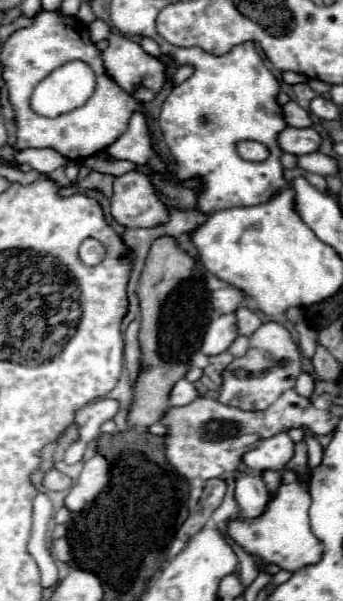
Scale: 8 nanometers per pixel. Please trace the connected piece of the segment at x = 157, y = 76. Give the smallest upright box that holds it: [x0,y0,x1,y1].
[88,19,166,103]

